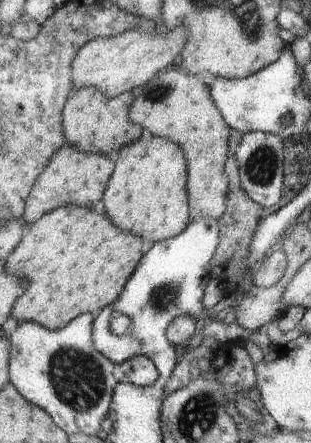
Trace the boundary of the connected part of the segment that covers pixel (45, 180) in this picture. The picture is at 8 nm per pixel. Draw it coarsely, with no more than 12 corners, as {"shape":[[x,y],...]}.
{"shape":[[66,144],[35,185],[30,227],[69,205],[94,207],[115,156]]}

